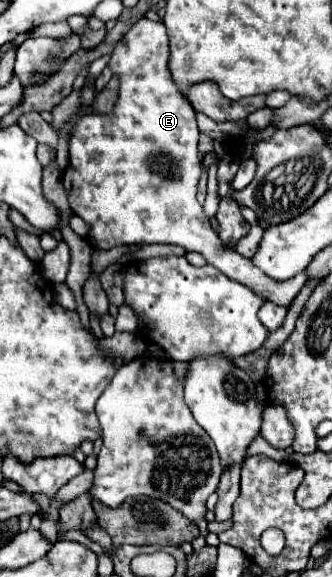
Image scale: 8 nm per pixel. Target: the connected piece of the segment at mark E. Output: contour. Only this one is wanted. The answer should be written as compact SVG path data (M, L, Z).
M142 17L116 45L108 67L120 75L120 95L108 115L82 115L74 127L70 139L70 167L62 171L62 185L68 193L68 203L72 213L80 215L90 229L90 245L96 249L112 249L126 243L170 243L180 245L186 251L196 251L204 259L218 267L228 279L240 281L242 285L254 289L260 297L280 307L288 307L298 291L306 283L306 273L298 273L290 281L274 281L266 277L250 259L242 257L232 249L224 249L216 231L210 227L202 205L196 201L196 185L202 171L202 161L198 153L198 125L190 103L178 93L170 71L168 71L168 33L162 21L154 23Z

